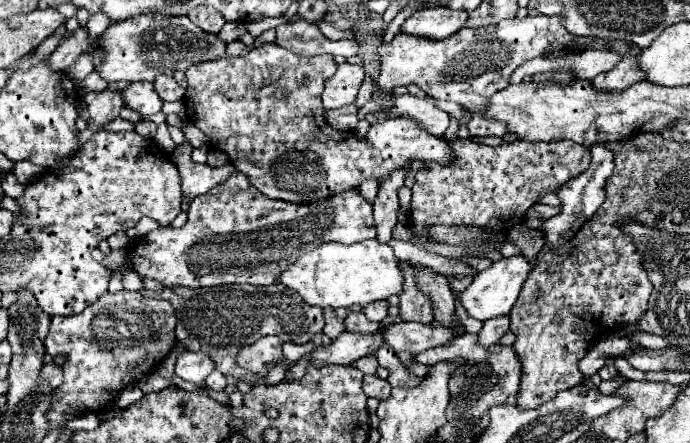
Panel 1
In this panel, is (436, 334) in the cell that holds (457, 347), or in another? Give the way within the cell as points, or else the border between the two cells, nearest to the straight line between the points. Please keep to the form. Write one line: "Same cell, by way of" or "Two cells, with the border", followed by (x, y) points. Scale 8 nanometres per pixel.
Two cells, with the border (415, 357), (418, 354), (421, 354), (422, 352), (429, 350), (430, 348), (435, 348), (440, 344), (448, 343), (448, 340), (452, 340), (453, 337)

